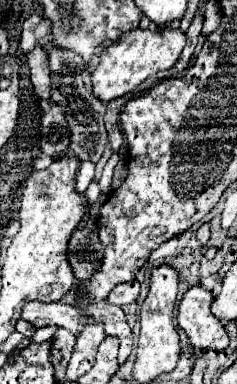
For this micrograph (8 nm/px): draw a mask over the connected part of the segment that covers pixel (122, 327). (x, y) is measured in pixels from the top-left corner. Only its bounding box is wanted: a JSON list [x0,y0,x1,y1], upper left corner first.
[86,300,133,364]

